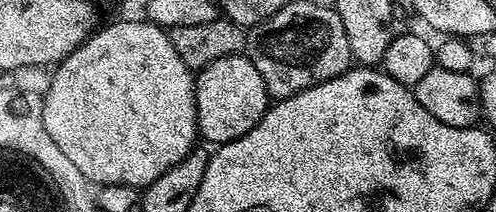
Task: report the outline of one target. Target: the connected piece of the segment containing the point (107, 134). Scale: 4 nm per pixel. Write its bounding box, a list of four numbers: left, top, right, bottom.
[42,20,197,188]

